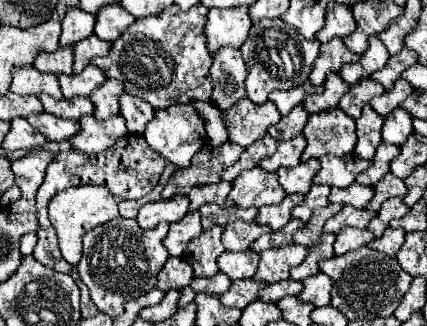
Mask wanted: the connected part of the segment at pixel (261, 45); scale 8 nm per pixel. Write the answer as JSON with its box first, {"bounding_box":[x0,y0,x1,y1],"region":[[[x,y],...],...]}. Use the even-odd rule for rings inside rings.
{"bounding_box":[240,18,320,104],"region":[[[280,18],[260,20],[250,28],[248,40],[242,44],[240,52],[248,66],[246,92],[248,98],[256,104],[264,104],[272,90],[290,90],[304,84],[312,72],[312,64],[318,56],[320,42],[304,40],[290,24],[284,24]]]}

